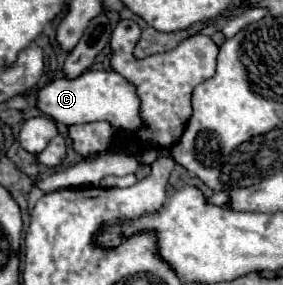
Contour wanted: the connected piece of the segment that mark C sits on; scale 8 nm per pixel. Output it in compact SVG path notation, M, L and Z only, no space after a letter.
M85 71L77 79L55 79L39 91L37 107L63 125L107 121L113 129L131 133L141 127L141 101L133 83L115 71Z

